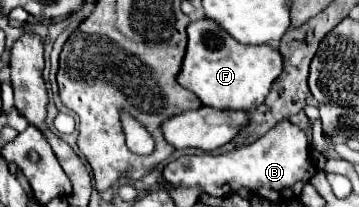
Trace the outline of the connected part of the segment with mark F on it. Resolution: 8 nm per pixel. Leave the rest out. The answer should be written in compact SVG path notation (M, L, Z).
M197 19L187 27L189 45L183 59L183 69L177 81L197 93L203 105L215 109L241 109L253 111L265 101L271 91L273 81L283 71L283 57L279 49L271 45L243 45L235 41L225 29L221 29L213 19Z

